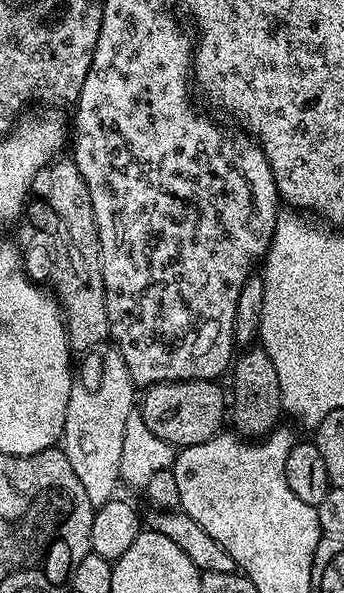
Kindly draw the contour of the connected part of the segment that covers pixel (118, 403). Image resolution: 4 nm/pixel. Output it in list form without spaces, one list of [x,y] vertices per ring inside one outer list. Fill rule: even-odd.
[[[109,349],[101,359],[101,376],[97,384],[94,387],[74,385],[67,401],[65,429],[59,443],[95,509],[114,498],[116,491],[113,490],[122,482],[120,458],[127,417],[135,410],[133,391],[135,384],[131,373],[127,373],[123,357],[116,349]]]

